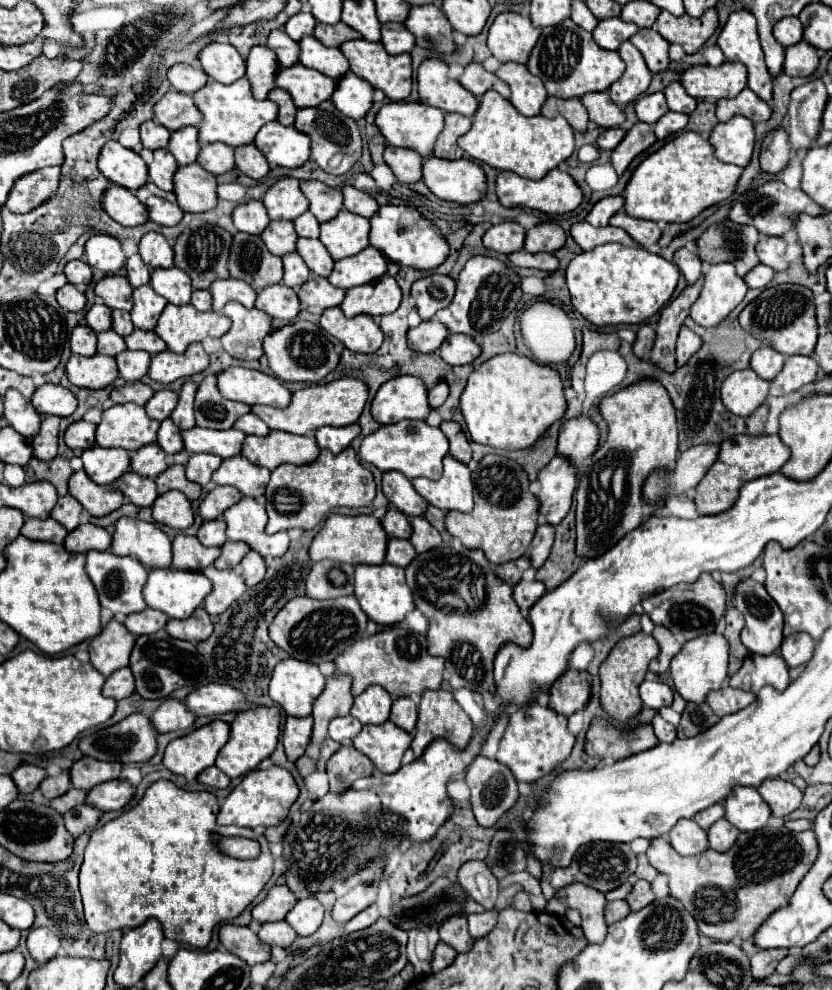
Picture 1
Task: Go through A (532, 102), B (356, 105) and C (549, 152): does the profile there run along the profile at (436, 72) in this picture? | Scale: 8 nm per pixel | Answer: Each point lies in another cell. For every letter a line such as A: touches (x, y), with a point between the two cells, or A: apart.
A: apart
B: apart
C: touches (477, 107)

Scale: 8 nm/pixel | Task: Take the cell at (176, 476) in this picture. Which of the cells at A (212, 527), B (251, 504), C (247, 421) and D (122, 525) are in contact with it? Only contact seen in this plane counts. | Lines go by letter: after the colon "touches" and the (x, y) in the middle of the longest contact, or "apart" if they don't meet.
A: apart
B: apart
C: apart
D: apart

